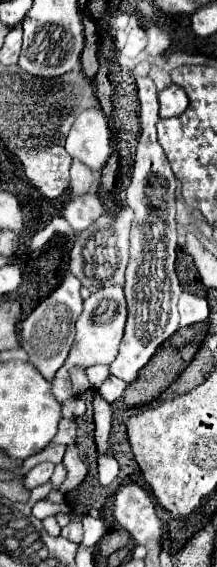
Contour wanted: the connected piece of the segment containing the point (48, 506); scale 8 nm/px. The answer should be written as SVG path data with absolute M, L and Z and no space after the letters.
M39 501L39 503L35 503L35 507L33 507L33 513L35 513L35 517L37 519L45 519L47 515L58 515L62 513L70 513L71 507L67 503L55 504L49 503L49 501Z

